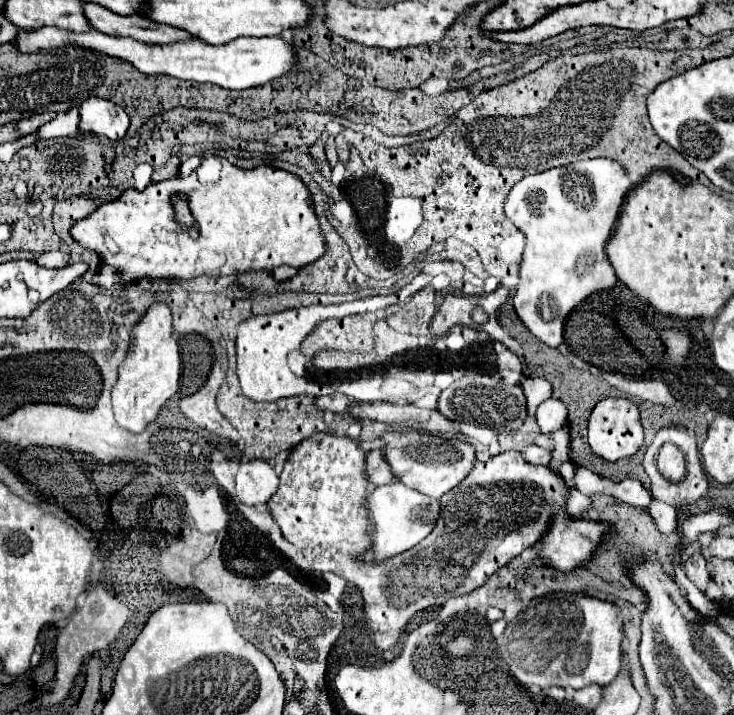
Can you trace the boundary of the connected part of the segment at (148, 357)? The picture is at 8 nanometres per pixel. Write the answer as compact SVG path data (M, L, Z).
M155 302L133 326L131 346L119 366L119 380L113 386L113 410L119 426L131 432L143 432L145 426L157 418L161 406L179 390L179 378L181 356L173 336L171 310L165 302Z

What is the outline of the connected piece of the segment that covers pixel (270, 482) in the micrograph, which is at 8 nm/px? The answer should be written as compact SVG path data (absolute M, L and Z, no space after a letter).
M249 460L237 472L237 498L243 504L267 504L279 488L279 476L267 460Z

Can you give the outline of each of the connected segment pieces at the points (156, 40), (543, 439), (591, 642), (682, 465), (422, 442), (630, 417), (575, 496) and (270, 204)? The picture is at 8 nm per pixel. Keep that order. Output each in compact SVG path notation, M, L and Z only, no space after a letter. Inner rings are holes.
M89 2L85 4L85 16L89 18L91 26L97 32L117 36L117 38L133 38L143 44L169 44L169 42L197 40L187 30L145 20L141 16L117 16L115 12Z
M561 428L557 430L553 436L537 436L535 440L539 446L545 446L545 448L553 448L553 460L551 460L551 470L559 470L559 464L561 462L567 462L569 456L567 456L567 446L569 446L569 430Z
M551 592L551 594L545 594L545 596L539 596L539 598L533 598L529 608L525 612L521 612L513 622L511 626L505 628L505 634L499 642L499 656L505 664L505 670L511 672L519 684L523 686L539 686L539 688L545 688L547 686L561 686L561 688L585 688L589 684L601 684L601 686L607 686L609 682L613 682L621 670L621 640L623 640L623 618L621 618L621 610L619 606L611 604L611 602L603 602L595 596L583 596L583 594L573 594L573 592Z
M665 444L659 450L657 468L671 482L681 482L687 474L687 462L681 460L681 450L675 444Z
M413 430L389 432L383 436L383 440L387 444L385 458L389 458L389 464L393 466L393 474L397 474L397 480L431 498L441 498L445 492L455 488L461 480L467 478L467 474L473 470L473 464L477 462L473 444L465 440L443 438L435 434L417 434Z
M603 398L589 416L589 440L595 442L595 454L611 460L633 456L643 446L643 426L637 404L627 398Z
M579 490L569 492L569 502L567 502L567 512L573 512L575 518L585 518L585 514L593 510L593 502L589 496L581 494Z
M221 158L221 160L223 160L223 174L221 174L221 180L219 180L218 183L210 186L201 186L201 184L197 182L196 171L193 171L191 176L177 176L177 178L171 178L171 180L163 180L163 182L157 182L157 184L147 186L145 190L129 188L129 190L125 190L119 198L101 204L93 214L89 214L87 218L79 220L79 222L71 228L71 236L73 236L75 242L79 242L81 246L95 250L95 252L101 256L101 260L103 260L105 264L111 264L111 266L119 268L119 270L123 272L123 280L125 280L125 282L139 280L139 278L143 278L143 276L151 276L151 278L171 278L171 276L173 276L173 278L189 280L189 278L201 276L201 274L207 274L207 276L223 276L223 274L245 272L245 270L269 270L269 272L271 272L271 270L279 268L281 264L295 266L295 268L303 268L303 266L307 266L307 264L319 260L321 254L325 254L325 248L327 248L327 246L325 246L325 236L323 236L321 226L319 226L319 222L317 222L317 214L315 214L315 210L313 210L313 198L311 198L309 188L303 184L303 180L301 180L299 176L295 176L295 174L291 174L291 172L287 172L287 170L273 168L273 166L257 166L257 168L245 170L245 168L237 168L237 166L229 164L225 158ZM179 192L187 194L187 198L189 198L189 208L191 208L191 212L193 212L197 224L199 224L199 228L197 228L199 238L197 238L197 240L193 240L193 238L179 226L179 222L177 222L177 218L175 218L173 202L169 202L169 200L171 200L173 194L179 194Z

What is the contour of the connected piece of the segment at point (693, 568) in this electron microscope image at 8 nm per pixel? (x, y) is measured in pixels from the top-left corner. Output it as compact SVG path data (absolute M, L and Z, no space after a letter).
M699 552L691 554L691 556L685 560L685 574L687 574L687 578L689 578L701 592L707 590L707 584L711 582L711 576L709 576L709 572L707 572L707 562L705 562L705 558L703 558Z

